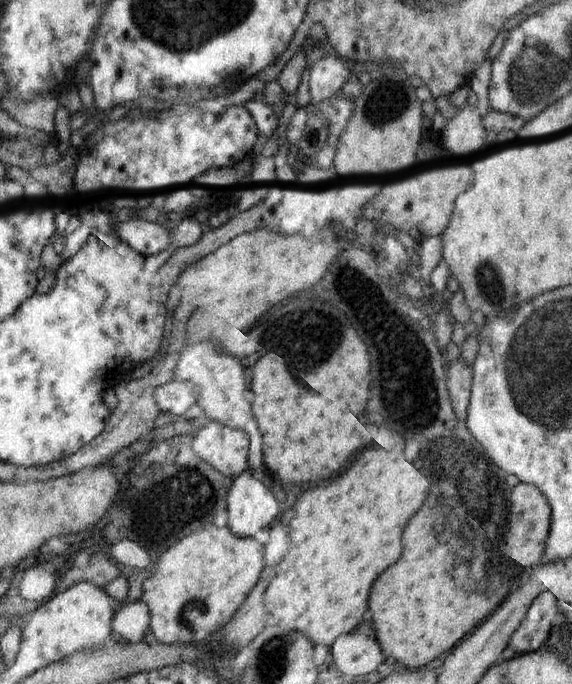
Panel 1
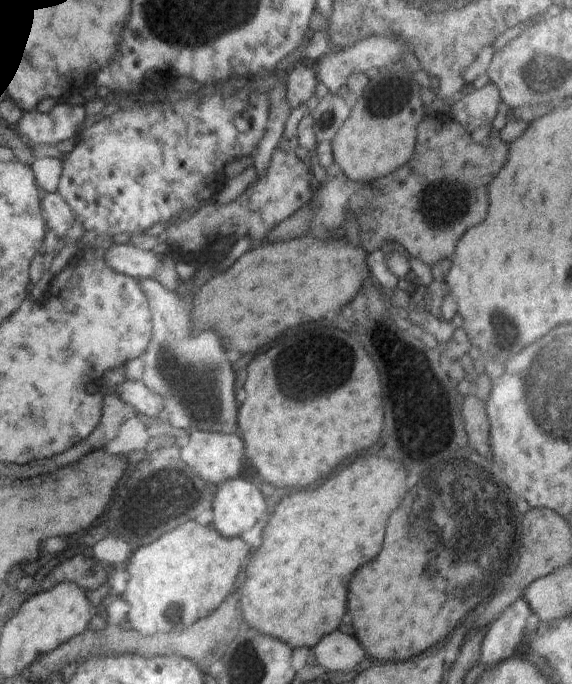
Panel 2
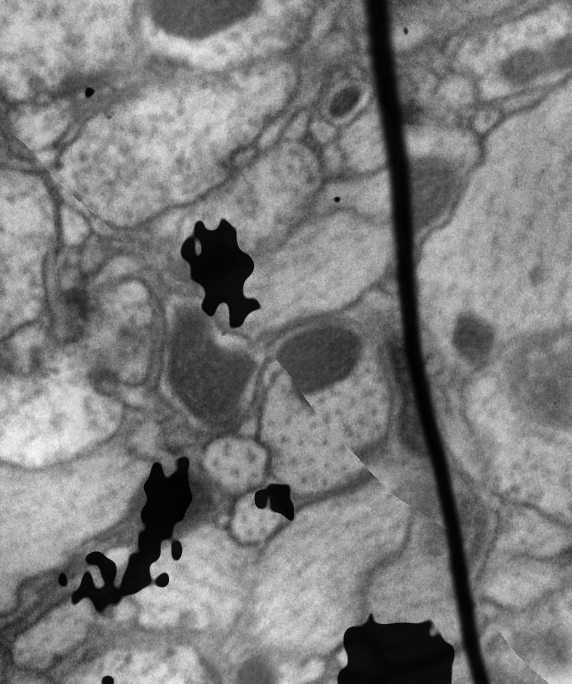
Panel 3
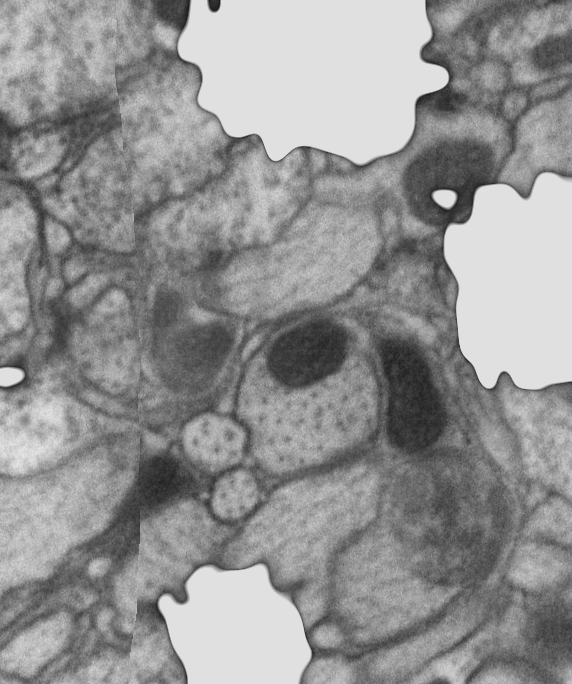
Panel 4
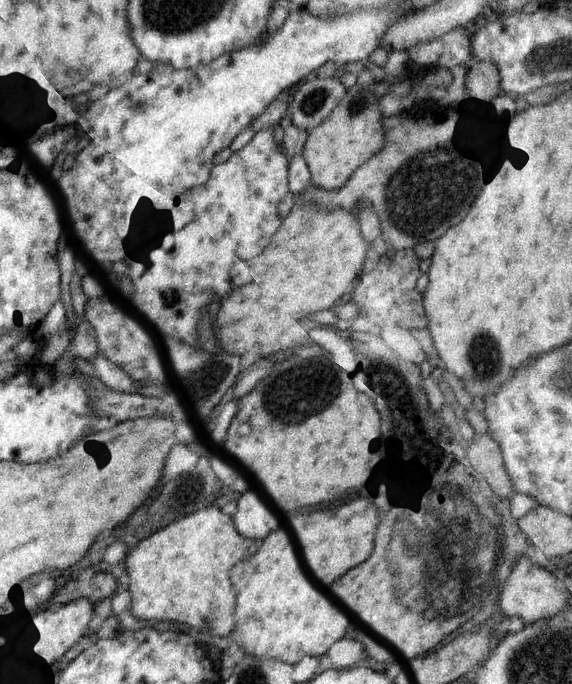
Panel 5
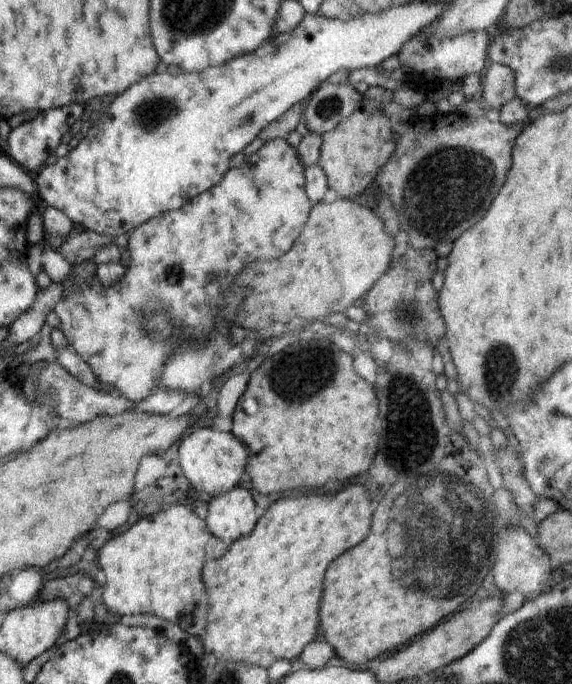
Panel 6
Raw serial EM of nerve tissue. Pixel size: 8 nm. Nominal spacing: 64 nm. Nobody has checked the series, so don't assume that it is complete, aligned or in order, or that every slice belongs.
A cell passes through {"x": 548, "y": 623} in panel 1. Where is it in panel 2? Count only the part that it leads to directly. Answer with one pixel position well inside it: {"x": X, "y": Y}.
{"x": 506, "y": 633}

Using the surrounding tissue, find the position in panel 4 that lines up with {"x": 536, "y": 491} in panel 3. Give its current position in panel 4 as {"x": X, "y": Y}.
{"x": 560, "y": 479}

